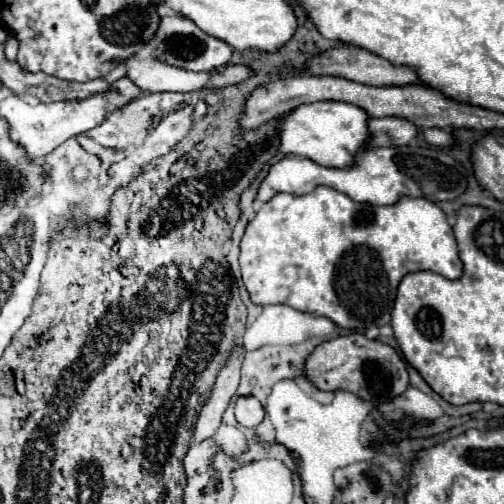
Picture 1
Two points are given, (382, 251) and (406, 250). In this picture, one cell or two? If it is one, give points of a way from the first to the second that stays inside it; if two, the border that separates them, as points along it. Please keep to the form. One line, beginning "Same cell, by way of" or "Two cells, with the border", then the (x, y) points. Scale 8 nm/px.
Same cell, by way of (394, 248)

